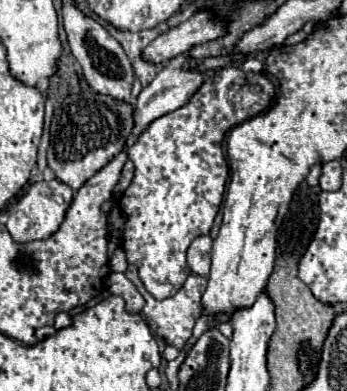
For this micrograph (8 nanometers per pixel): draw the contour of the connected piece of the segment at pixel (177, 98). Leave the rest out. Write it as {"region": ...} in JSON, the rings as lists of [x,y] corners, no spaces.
{"region":[[[178,55],[178,57],[172,59],[170,65],[166,65],[156,75],[156,79],[148,87],[142,89],[142,93],[138,95],[138,99],[134,103],[134,121],[136,121],[136,125],[134,125],[134,133],[126,141],[128,147],[138,139],[142,129],[146,129],[150,125],[150,121],[154,121],[154,119],[166,115],[166,113],[178,109],[178,105],[186,105],[186,97],[190,97],[190,93],[194,93],[194,89],[198,89],[198,85],[202,85],[206,75],[200,73],[200,71],[188,71],[190,65],[192,65],[192,61],[186,55]]]}

